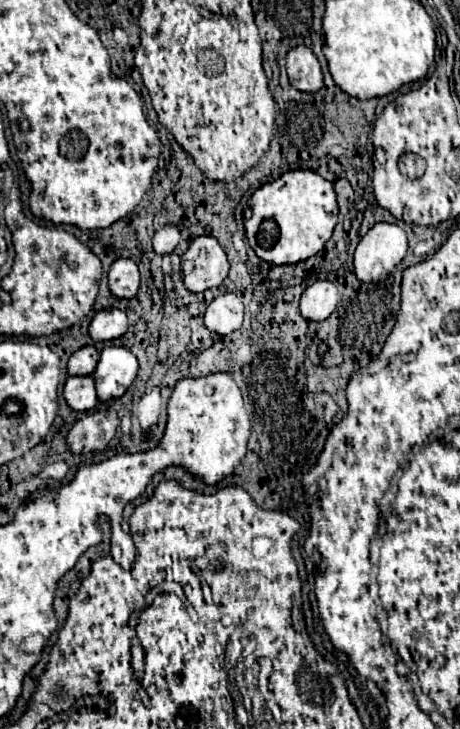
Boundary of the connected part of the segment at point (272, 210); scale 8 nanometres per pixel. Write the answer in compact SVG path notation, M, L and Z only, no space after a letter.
M292 170L282 174L278 180L264 184L250 196L248 208L250 208L250 216L244 222L248 244L260 260L270 264L296 264L320 252L328 242L328 238L332 236L338 216L338 202L332 184L312 170Z

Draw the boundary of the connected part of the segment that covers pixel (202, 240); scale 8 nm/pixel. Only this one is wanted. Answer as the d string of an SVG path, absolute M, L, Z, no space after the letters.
M198 236L182 254L182 280L184 286L198 294L218 288L228 276L230 264L224 248L212 236Z

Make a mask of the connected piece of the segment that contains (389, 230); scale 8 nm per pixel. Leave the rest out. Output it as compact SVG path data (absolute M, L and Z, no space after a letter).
M376 224L354 250L354 272L362 282L380 282L402 262L408 250L406 232L398 224Z

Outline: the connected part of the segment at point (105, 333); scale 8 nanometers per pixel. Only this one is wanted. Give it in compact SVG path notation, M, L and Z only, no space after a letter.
M108 308L108 310L100 310L92 322L90 322L90 338L94 342L104 342L104 340L114 340L124 336L128 328L126 322L126 314L118 308Z

